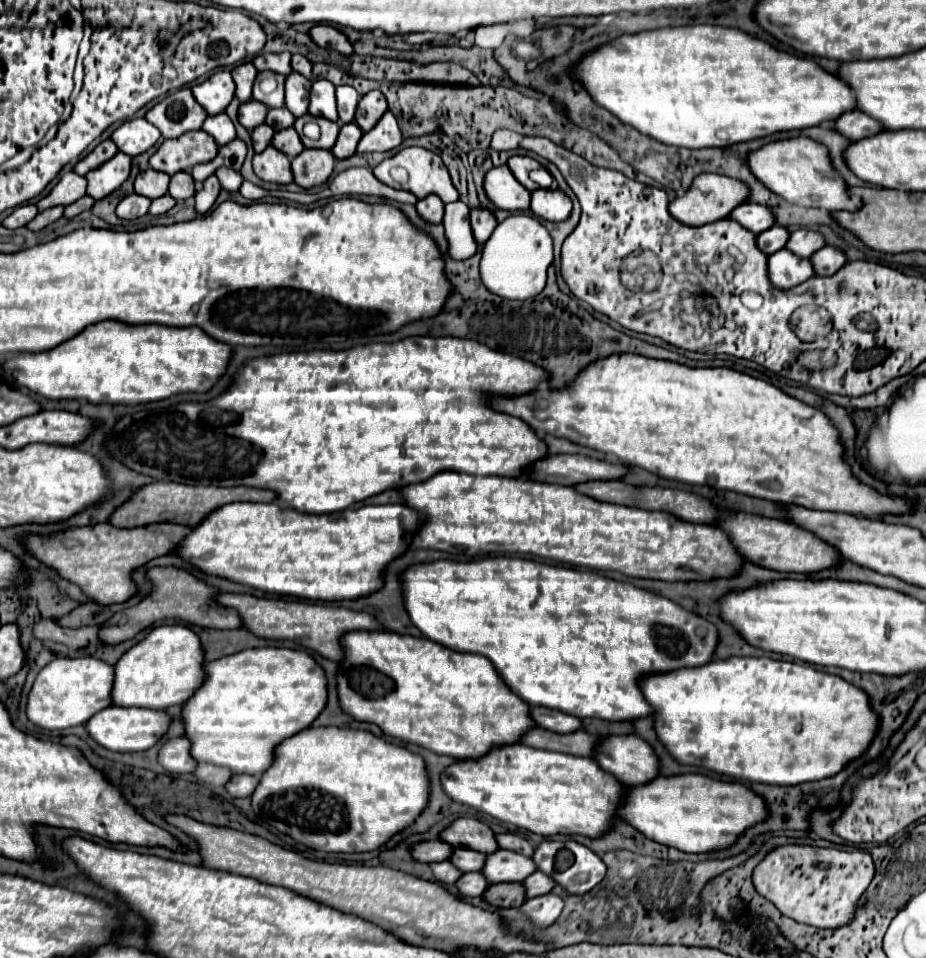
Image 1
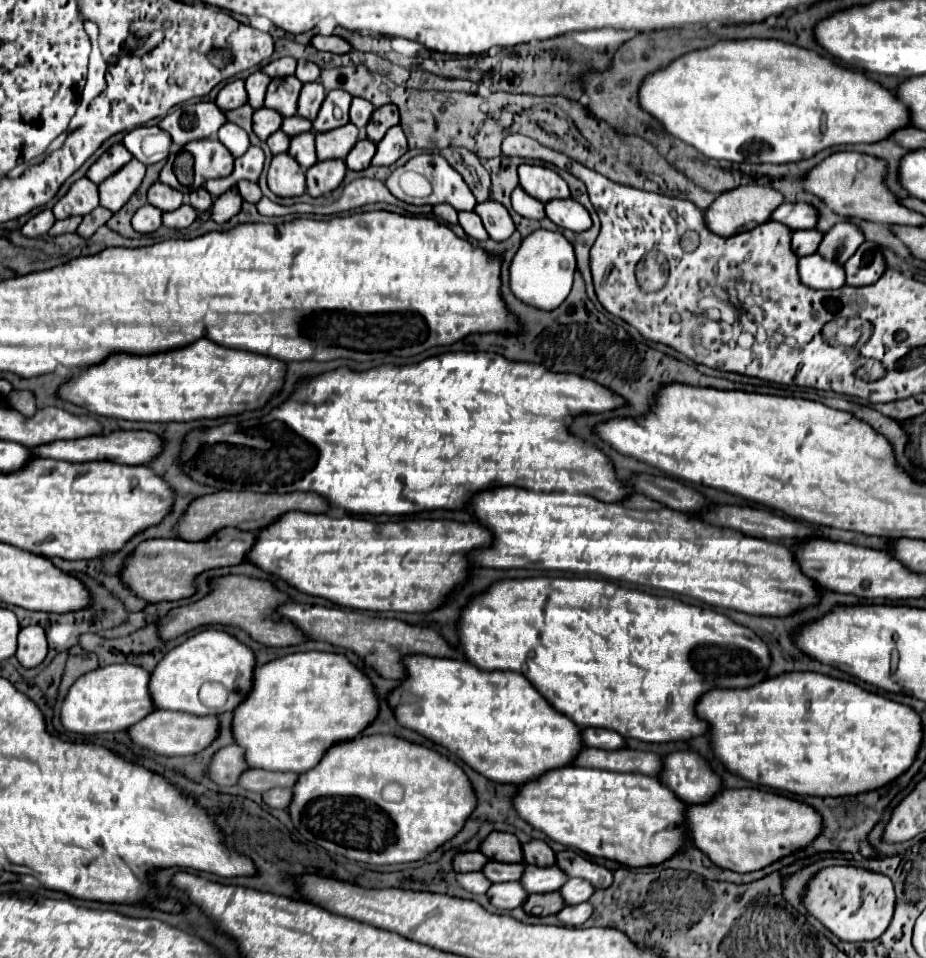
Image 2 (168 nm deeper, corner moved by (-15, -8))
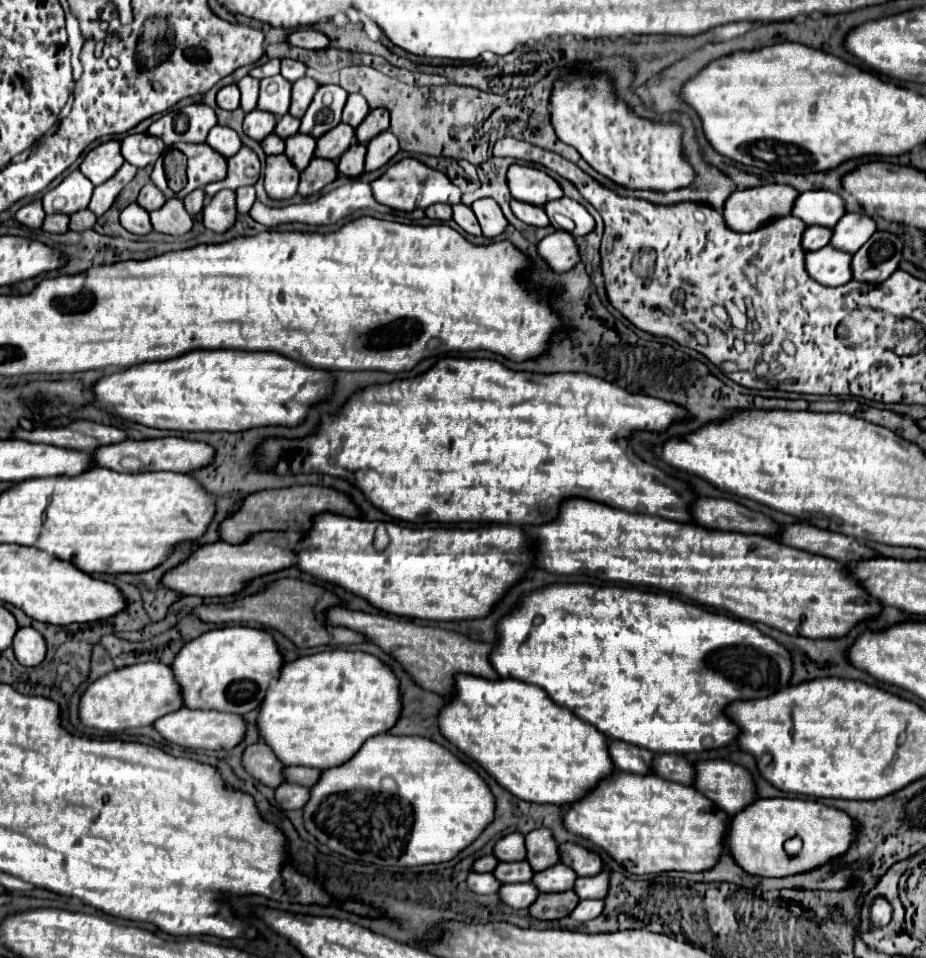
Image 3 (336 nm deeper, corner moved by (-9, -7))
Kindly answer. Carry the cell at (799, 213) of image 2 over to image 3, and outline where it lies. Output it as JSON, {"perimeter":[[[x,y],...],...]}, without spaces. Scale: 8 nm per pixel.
{"perimeter":[[[830,191],[800,193],[792,207],[794,217],[802,219],[806,225],[822,225],[822,227],[834,227],[844,213],[846,211],[842,199]]]}

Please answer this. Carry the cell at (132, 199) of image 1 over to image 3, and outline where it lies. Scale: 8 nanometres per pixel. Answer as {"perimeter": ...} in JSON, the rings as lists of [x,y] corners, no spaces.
{"perimeter":[[[130,203],[122,213],[120,213],[120,223],[126,231],[136,233],[136,235],[146,235],[152,231],[152,223],[148,217],[148,211],[142,209],[138,203]]]}

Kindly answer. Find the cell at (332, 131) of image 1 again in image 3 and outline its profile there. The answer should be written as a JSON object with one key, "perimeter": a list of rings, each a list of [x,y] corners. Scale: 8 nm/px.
{"perimeter":[[[340,123],[334,127],[334,131],[324,133],[318,141],[316,141],[316,153],[322,159],[330,159],[330,161],[338,161],[340,155],[352,145],[354,139],[354,129],[346,123]]]}

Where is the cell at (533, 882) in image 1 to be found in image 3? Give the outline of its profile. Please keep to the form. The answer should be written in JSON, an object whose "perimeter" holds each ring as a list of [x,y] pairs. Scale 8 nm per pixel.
{"perimeter":[[[598,873],[598,877],[578,877],[574,883],[574,893],[580,899],[604,899],[608,891],[608,873]]]}

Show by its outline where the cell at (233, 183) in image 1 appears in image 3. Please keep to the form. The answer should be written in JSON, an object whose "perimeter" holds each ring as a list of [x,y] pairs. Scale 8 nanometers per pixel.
{"perimeter":[[[238,187],[236,189],[236,195],[238,195],[238,211],[240,213],[248,213],[252,203],[256,201],[256,195],[254,195],[254,187]]]}

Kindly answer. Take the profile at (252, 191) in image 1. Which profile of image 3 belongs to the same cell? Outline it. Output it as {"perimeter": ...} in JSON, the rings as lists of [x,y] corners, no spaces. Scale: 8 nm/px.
{"perimeter":[[[360,179],[348,183],[348,185],[340,185],[336,189],[332,189],[330,193],[322,195],[320,199],[316,199],[314,203],[298,203],[298,205],[286,205],[286,207],[266,207],[262,205],[260,201],[256,201],[250,209],[250,217],[266,227],[276,227],[280,223],[292,223],[292,221],[298,221],[298,223],[310,223],[310,225],[332,225],[344,217],[348,217],[350,213],[354,213],[356,209],[374,209],[378,213],[390,213],[392,209],[390,207],[384,207],[380,205],[374,195],[372,195],[372,187],[370,183],[364,183]]]}

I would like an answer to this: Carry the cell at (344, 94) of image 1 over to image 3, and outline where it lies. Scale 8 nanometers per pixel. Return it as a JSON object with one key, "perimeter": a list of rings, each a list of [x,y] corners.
{"perimeter":[[[348,95],[348,101],[346,101],[344,113],[342,113],[342,121],[356,129],[368,113],[370,113],[370,107],[362,95]]]}

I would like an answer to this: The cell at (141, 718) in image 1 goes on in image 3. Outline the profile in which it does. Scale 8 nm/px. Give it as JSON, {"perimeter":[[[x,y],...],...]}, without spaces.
{"perimeter":[[[178,709],[174,713],[168,713],[166,717],[160,717],[152,723],[152,727],[170,743],[186,747],[186,749],[232,749],[238,745],[244,737],[244,721],[238,715],[232,713],[220,713],[220,711],[192,711],[192,709]]]}

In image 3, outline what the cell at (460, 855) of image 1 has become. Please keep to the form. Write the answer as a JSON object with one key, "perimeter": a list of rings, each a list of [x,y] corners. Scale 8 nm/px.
{"perimeter":[[[518,861],[518,863],[498,863],[492,875],[498,877],[500,883],[524,883],[532,879],[534,871],[528,865],[528,861]]]}

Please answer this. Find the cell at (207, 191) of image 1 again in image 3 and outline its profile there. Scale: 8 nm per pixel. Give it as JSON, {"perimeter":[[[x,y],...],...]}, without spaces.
{"perimeter":[[[222,189],[204,207],[204,225],[214,233],[224,233],[236,221],[236,195],[230,189]]]}

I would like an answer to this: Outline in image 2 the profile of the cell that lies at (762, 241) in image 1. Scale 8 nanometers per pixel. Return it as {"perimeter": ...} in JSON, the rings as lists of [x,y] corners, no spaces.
{"perimeter":[[[812,228],[812,230],[796,230],[792,234],[792,248],[794,248],[794,252],[798,256],[808,256],[808,254],[818,250],[822,238],[824,238],[824,234],[820,230],[816,230],[816,228]]]}

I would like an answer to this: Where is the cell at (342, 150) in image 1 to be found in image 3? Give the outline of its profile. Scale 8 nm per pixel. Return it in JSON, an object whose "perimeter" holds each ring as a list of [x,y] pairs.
{"perimeter":[[[354,143],[350,149],[338,159],[338,171],[348,177],[360,177],[364,173],[364,155],[366,155],[366,145]]]}

